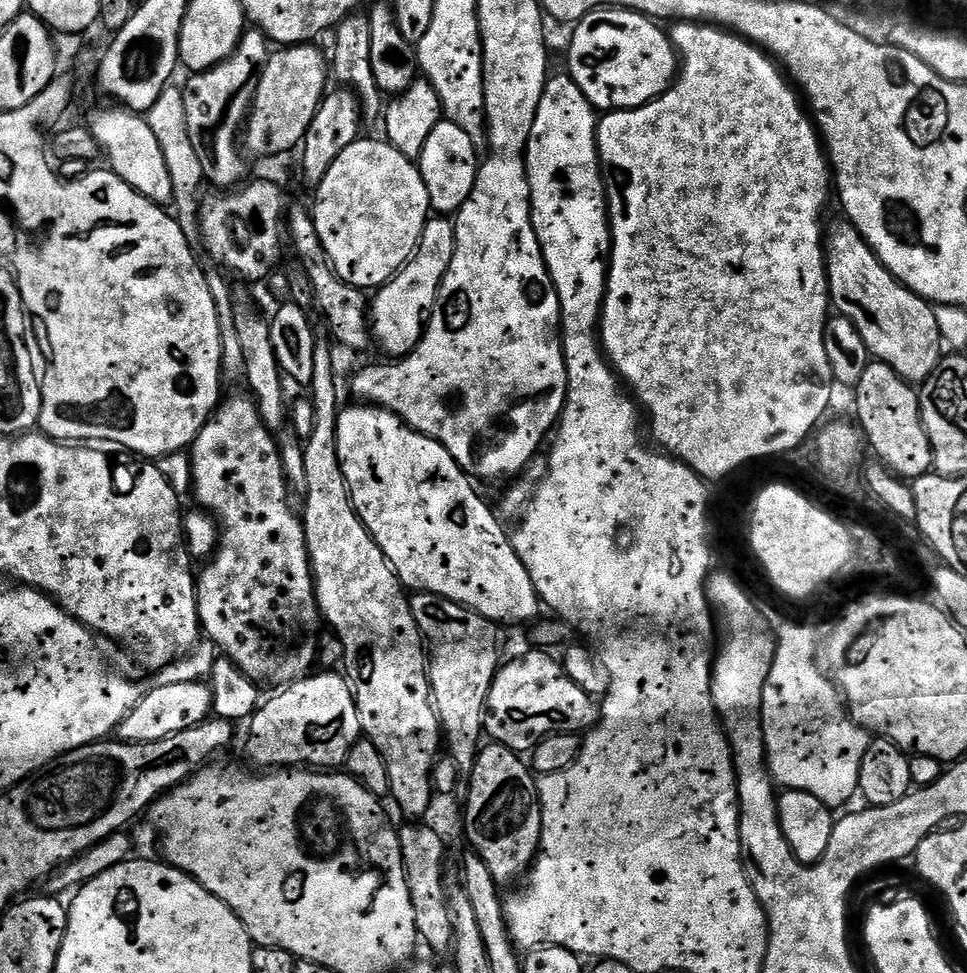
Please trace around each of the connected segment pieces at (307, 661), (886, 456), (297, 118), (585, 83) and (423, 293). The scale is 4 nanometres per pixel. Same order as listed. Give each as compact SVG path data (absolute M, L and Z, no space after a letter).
M251 395L232 396L221 399L217 409L212 414L212 419L205 424L204 428L196 435L196 441L190 449L190 459L192 462L192 487L194 497L201 509L207 510L218 521L218 543L215 552L212 553L208 564L204 568L204 573L199 573L196 586L196 601L200 611L200 626L203 635L221 653L227 654L227 657L240 667L243 672L251 679L264 684L280 684L276 686L287 686L295 680L303 680L305 676L313 671L312 663L318 660L318 644L312 635L316 632L316 627L322 624L320 607L316 604L316 581L312 578L312 559L308 553L308 543L304 533L304 522L299 511L292 509L292 504L288 501L288 492L290 485L288 477L284 475L284 463L280 457L280 445L273 429L267 428L260 411L256 408L256 402Z
M869 362L866 366L866 374L862 374L862 378L854 385L854 392L856 392L856 416L860 419L858 428L867 447L872 447L876 451L875 459L905 482L915 482L918 477L929 475L934 468L932 447L930 438L926 434L926 426L922 422L919 391L890 366Z
M312 42L294 44L281 47L269 55L268 65L258 82L252 110L248 113L242 132L242 144L249 153L280 156L291 148L299 149L303 145L304 136L310 130L310 122L314 122L314 114L329 87L328 76L330 80L329 61L316 46Z
M605 6L582 17L568 44L567 75L601 113L640 108L671 88L678 75L678 53L672 37L653 17L630 8Z
M433 215L420 235L416 255L391 280L375 289L370 300L370 336L375 343L376 340L380 343L382 351L389 352L389 357L403 358L416 349L436 305L436 294L450 270L455 245L455 223L447 215Z

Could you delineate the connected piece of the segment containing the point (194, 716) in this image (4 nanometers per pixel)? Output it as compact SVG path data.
M180 678L177 684L160 684L143 693L140 701L126 714L118 729L119 739L125 744L149 744L182 730L197 728L213 715L212 689L207 683L199 684L196 678Z

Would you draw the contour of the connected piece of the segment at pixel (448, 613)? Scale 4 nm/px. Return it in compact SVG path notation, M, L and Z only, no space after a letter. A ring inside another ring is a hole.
M417 592L411 597L410 603L414 622L420 628L420 635L424 637L424 643L430 653L428 681L432 687L432 699L436 706L436 717L440 720L440 731L447 755L454 758L461 773L471 773L482 747L480 736L485 735L484 717L488 711L490 686L502 667L500 640L496 637L497 625L493 621L482 618L477 612L472 612L466 606L450 598L442 598L438 594Z

